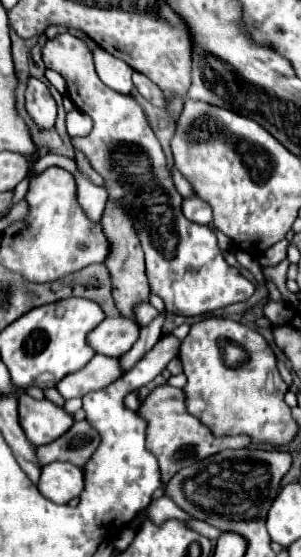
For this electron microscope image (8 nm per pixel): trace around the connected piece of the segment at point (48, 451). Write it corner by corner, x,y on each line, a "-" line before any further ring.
77,421
59,439
47,445
35,447
35,453
41,465
53,463
53,461
67,461
77,467
83,467
87,459
93,455
93,451
97,449
97,445
99,445
97,431
91,429
87,421

